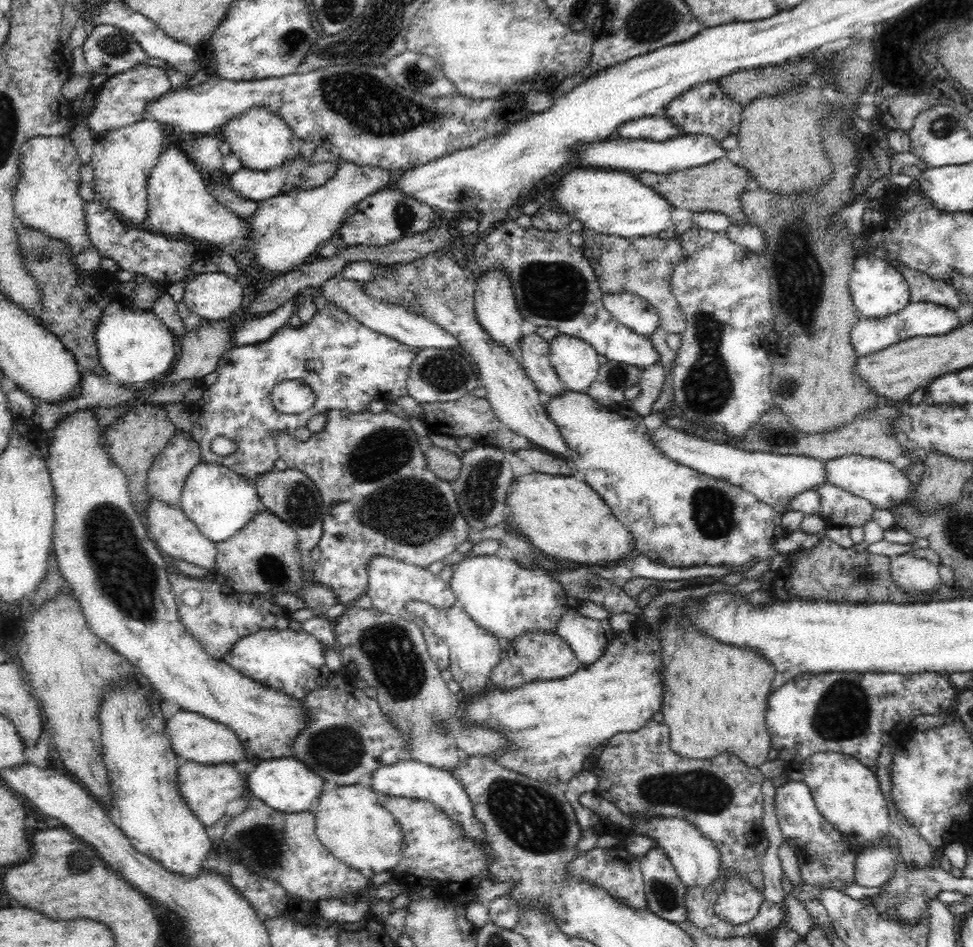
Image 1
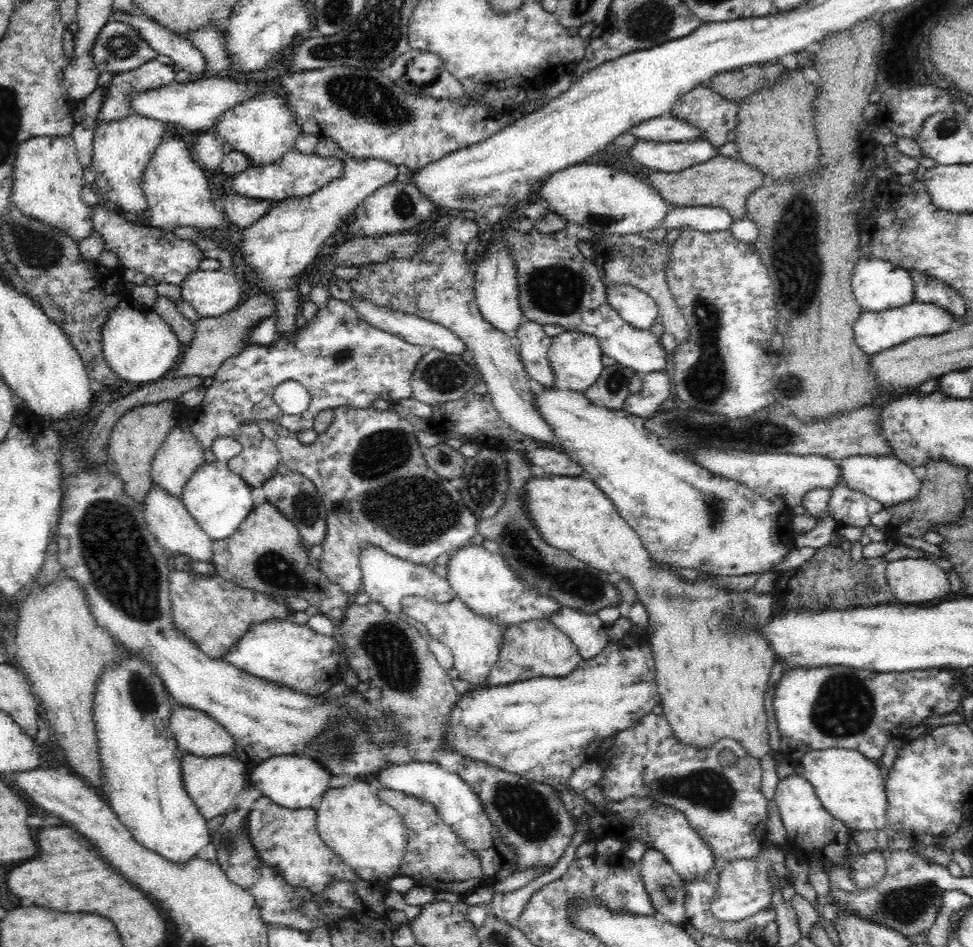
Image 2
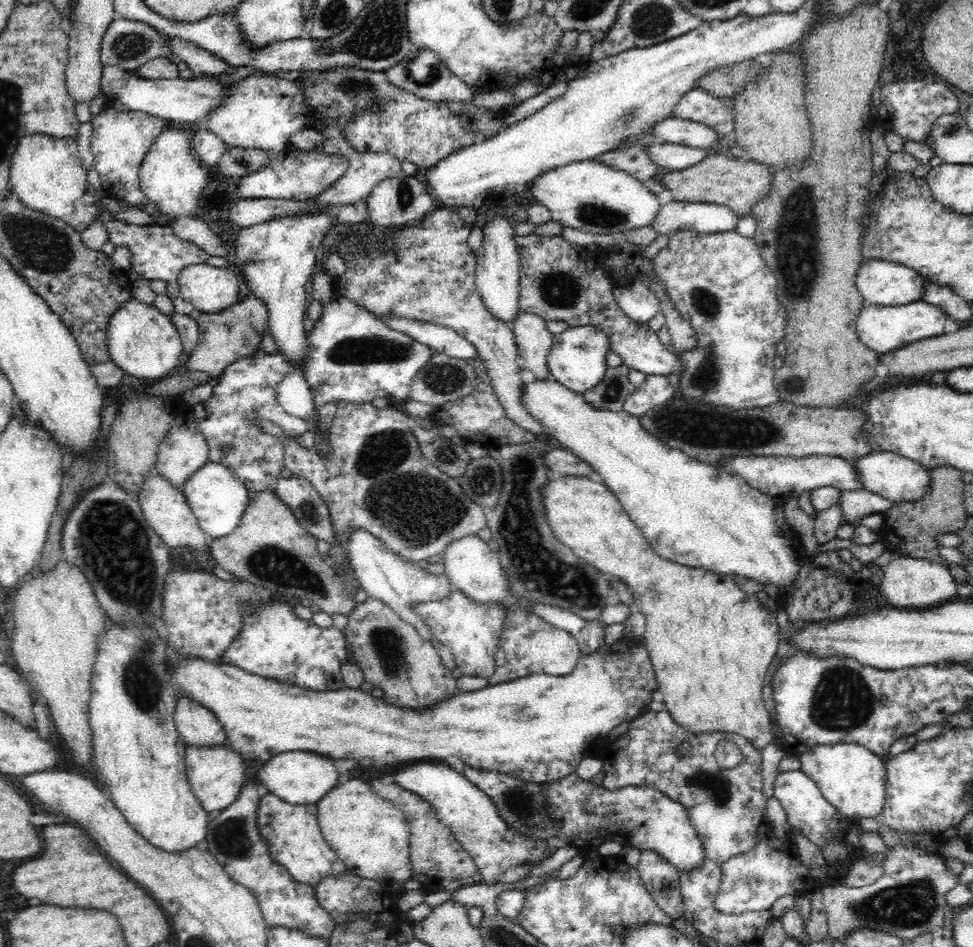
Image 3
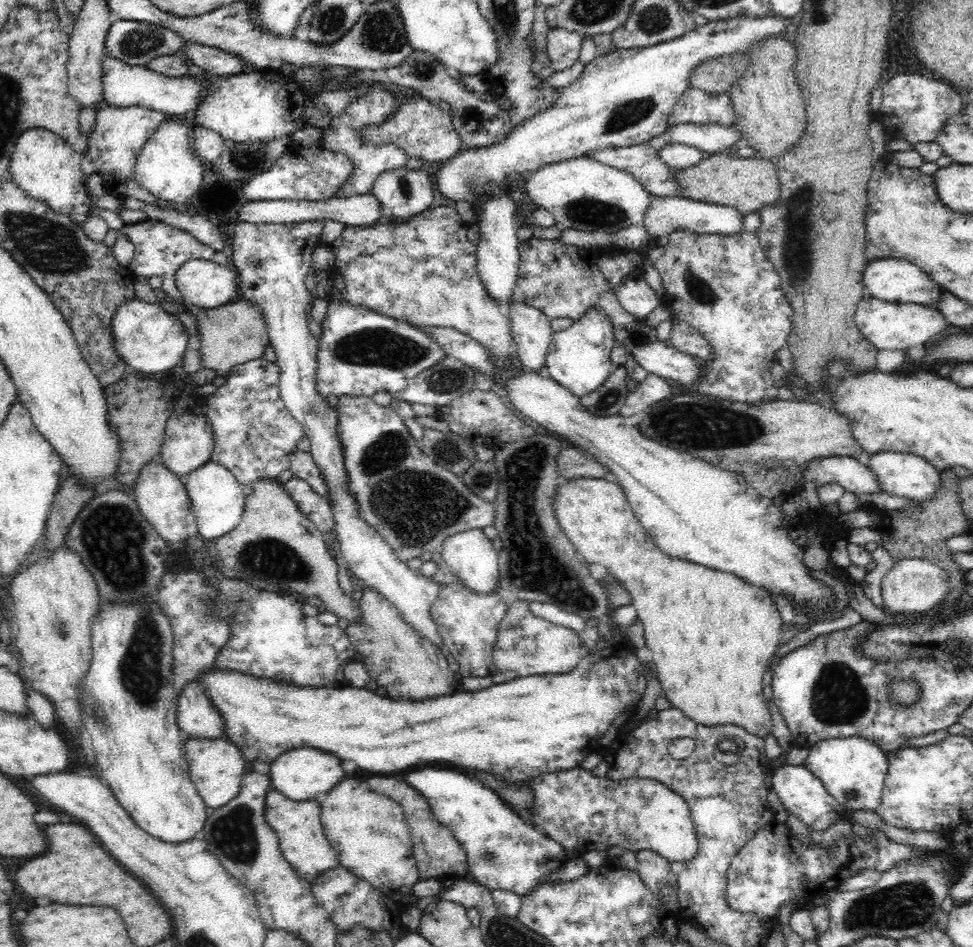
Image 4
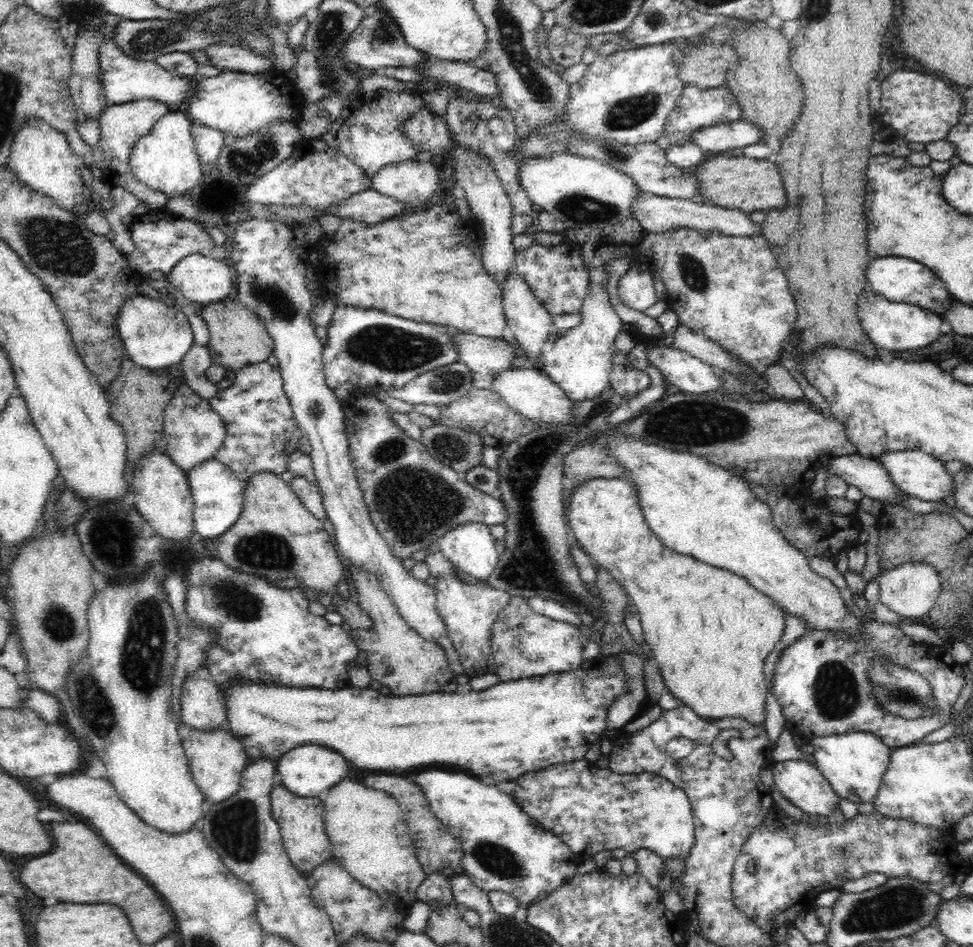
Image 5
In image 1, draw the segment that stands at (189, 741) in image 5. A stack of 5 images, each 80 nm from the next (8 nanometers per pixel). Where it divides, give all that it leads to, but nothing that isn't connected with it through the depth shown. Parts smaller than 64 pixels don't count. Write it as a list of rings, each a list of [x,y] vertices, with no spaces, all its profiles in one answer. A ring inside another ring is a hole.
[[[189,760],[180,761],[177,772],[178,792],[186,801],[188,808],[206,828],[216,824],[226,814],[226,806],[232,800],[242,798],[246,792],[246,778],[242,776],[242,773],[237,772],[234,766],[235,764],[228,763],[200,764]]]

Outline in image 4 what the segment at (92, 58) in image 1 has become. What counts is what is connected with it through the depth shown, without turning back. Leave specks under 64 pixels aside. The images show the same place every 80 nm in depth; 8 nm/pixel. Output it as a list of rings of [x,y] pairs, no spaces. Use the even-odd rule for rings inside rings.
[[[117,20],[112,24],[106,38],[105,53],[114,59],[120,59],[126,63],[126,65],[146,65],[150,60],[157,58],[158,56],[165,55],[177,55],[184,50],[186,44],[192,44],[190,41],[186,41],[184,37],[176,35],[176,33],[160,27],[156,24],[140,23],[135,20]]]

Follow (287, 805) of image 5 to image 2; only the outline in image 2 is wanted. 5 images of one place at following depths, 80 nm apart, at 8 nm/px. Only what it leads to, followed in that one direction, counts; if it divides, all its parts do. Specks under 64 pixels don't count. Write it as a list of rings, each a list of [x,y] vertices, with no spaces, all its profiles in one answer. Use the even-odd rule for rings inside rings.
[[[262,795],[251,806],[245,829],[256,849],[256,856],[270,868],[275,868],[286,884],[294,888],[307,888],[319,896],[332,882],[356,882],[361,878],[326,846],[318,834],[316,823],[316,807],[284,808]]]

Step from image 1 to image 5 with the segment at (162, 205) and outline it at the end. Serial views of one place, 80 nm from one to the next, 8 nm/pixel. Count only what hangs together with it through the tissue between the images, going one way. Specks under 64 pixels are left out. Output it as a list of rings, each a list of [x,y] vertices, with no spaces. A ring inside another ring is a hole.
[[[181,110],[169,111],[152,126],[152,130],[140,136],[132,148],[130,167],[136,180],[140,180],[167,197],[187,196],[202,178],[202,163],[195,152],[191,133],[191,120]]]

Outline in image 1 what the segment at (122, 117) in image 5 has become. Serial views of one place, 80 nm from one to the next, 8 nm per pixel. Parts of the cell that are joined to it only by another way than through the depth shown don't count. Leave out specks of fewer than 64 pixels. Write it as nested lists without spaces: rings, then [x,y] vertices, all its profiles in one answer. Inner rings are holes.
[[[140,120],[130,126],[122,126],[96,136],[91,162],[93,179],[91,188],[105,207],[111,208],[127,226],[140,227],[148,212],[148,176],[162,154],[162,123],[156,120]]]

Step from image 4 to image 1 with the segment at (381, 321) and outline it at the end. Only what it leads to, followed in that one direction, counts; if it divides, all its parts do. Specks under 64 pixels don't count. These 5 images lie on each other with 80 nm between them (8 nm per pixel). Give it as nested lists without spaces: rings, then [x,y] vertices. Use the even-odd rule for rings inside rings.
[[[327,303],[310,322],[299,327],[280,327],[268,340],[243,346],[234,346],[220,357],[216,367],[218,377],[214,384],[208,386],[201,398],[188,406],[192,421],[192,438],[202,449],[202,460],[223,464],[242,476],[256,480],[274,470],[276,455],[273,432],[293,433],[297,428],[306,427],[312,416],[331,410],[348,410],[362,412],[368,408],[372,400],[384,402],[395,401],[409,394],[407,391],[408,373],[419,349],[402,344],[386,335],[378,334],[357,322],[347,312]],[[284,382],[302,382],[316,393],[312,408],[297,415],[280,413],[273,407],[271,394],[273,388]],[[217,436],[224,436],[236,444],[236,450],[222,457],[212,452],[211,442]]]

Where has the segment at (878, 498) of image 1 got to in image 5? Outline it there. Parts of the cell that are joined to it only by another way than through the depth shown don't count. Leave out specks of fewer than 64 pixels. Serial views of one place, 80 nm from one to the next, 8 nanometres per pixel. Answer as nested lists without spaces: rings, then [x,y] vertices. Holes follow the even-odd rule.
[[[904,450],[898,452],[885,452],[878,459],[884,467],[892,482],[907,496],[920,498],[920,500],[930,500],[932,502],[946,502],[953,504],[955,482],[953,474],[945,469],[945,464],[937,458],[926,454],[920,450]]]

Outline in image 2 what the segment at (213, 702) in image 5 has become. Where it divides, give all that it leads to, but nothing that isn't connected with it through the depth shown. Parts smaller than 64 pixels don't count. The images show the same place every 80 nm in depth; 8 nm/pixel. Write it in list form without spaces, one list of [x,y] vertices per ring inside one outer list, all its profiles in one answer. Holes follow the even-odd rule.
[[[182,704],[169,718],[177,749],[196,756],[230,756],[236,748],[234,737],[211,716]]]

